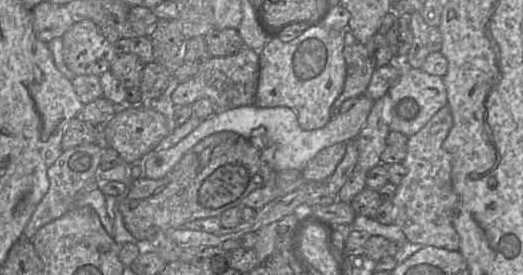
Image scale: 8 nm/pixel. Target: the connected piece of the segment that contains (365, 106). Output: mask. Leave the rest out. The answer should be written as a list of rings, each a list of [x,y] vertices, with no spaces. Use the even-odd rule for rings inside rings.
[[[362,96],[347,112],[333,114],[331,120],[321,129],[302,130],[295,111],[287,106],[276,108],[262,108],[258,106],[242,106],[222,112],[215,112],[209,118],[201,121],[190,134],[175,145],[162,149],[145,161],[144,176],[150,179],[164,177],[182,158],[182,156],[203,138],[220,131],[234,131],[246,138],[255,136],[262,147],[265,160],[274,171],[300,170],[313,159],[321,150],[336,143],[353,141],[366,124],[374,101]]]

